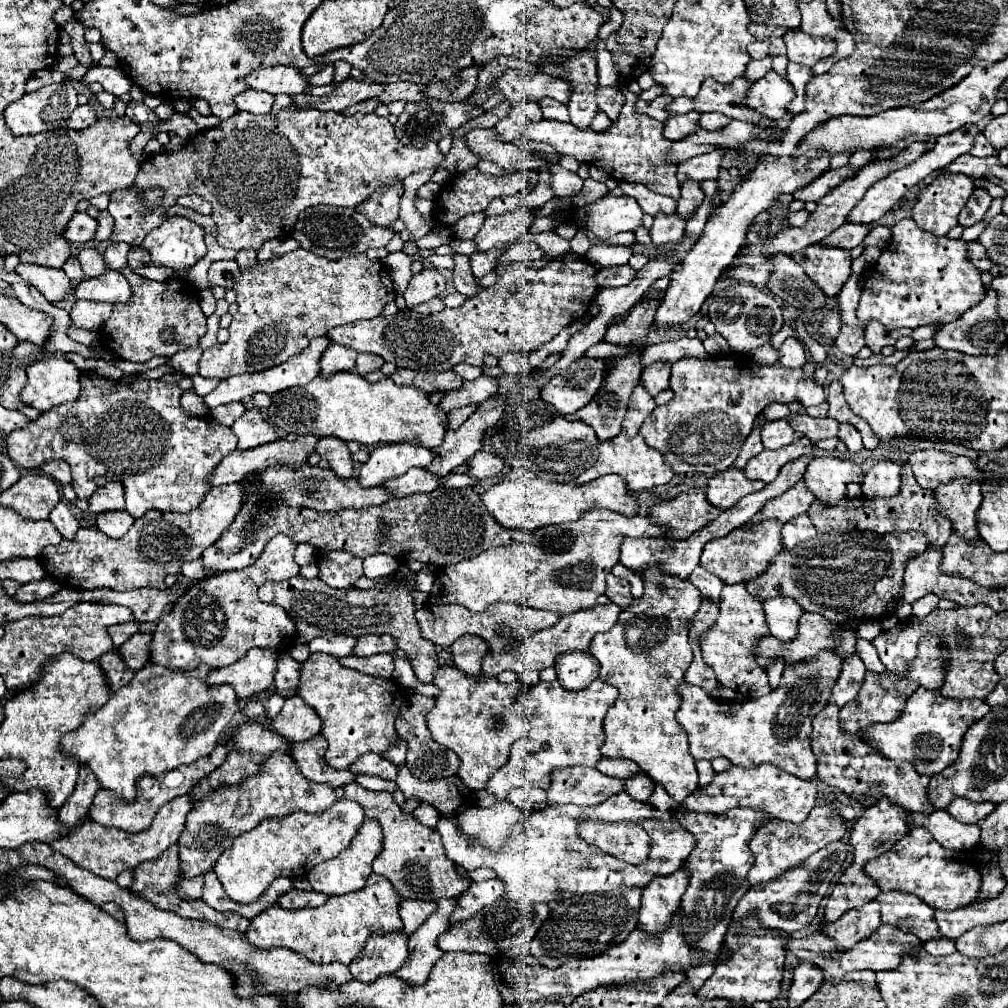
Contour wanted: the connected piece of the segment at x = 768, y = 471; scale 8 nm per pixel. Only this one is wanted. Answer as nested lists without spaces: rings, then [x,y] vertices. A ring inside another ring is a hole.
[[[802,437],[802,439],[796,439],[794,443],[790,443],[788,447],[782,447],[780,451],[762,451],[760,455],[756,455],[748,461],[748,465],[744,467],[744,475],[748,479],[760,479],[764,483],[770,483],[776,479],[776,475],[780,473],[784,463],[798,459],[800,455],[806,455],[808,451],[812,451],[812,447],[814,445],[810,443],[810,439]]]

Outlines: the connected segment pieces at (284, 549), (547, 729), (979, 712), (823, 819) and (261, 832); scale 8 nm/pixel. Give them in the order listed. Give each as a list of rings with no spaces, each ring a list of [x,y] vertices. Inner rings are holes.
[[[276,535],[250,567],[194,583],[176,601],[174,609],[158,621],[150,643],[150,663],[174,671],[190,671],[198,665],[218,669],[240,659],[252,647],[280,651],[282,643],[282,651],[288,651],[296,637],[294,623],[282,607],[260,603],[258,587],[266,581],[284,581],[298,575],[300,567],[294,563],[294,549],[296,543],[288,535]]]
[[[596,679],[582,691],[568,691],[562,689],[562,685],[558,683],[544,681],[534,685],[524,695],[530,731],[526,731],[526,735],[512,745],[508,763],[492,775],[486,789],[496,797],[504,799],[504,795],[516,787],[534,785],[544,789],[548,785],[550,771],[554,771],[556,767],[572,767],[572,765],[596,767],[598,761],[602,759],[600,747],[604,745],[602,719],[608,707],[616,701],[616,697],[618,697],[616,687],[604,683],[602,679]]]
[[[918,687],[906,701],[904,713],[892,723],[874,723],[860,731],[860,737],[880,751],[894,765],[910,763],[920,775],[936,775],[950,767],[960,753],[960,743],[968,727],[990,711],[984,699],[948,699],[938,691]]]
[[[816,807],[816,813],[810,813],[802,823],[790,823],[782,819],[766,819],[756,835],[750,841],[750,849],[756,857],[756,863],[748,871],[750,885],[762,885],[778,879],[784,871],[804,863],[812,853],[826,847],[832,841],[840,841],[846,835],[846,823],[834,807]]]
[[[342,799],[332,805],[324,815],[304,815],[292,813],[284,819],[268,819],[254,827],[250,833],[236,837],[232,847],[228,847],[216,861],[214,873],[218,875],[224,891],[238,903],[256,901],[266,887],[278,879],[288,877],[292,881],[306,879],[308,871],[350,845],[364,823],[364,811],[358,803]]]

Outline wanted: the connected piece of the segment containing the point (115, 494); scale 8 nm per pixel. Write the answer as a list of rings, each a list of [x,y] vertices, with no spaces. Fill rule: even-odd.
[[[106,483],[104,487],[96,489],[90,497],[92,513],[104,513],[104,511],[120,511],[124,509],[124,495],[120,483]]]

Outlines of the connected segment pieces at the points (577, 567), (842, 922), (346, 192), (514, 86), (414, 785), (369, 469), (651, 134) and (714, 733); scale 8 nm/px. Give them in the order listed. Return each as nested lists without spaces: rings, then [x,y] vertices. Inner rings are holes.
[[[590,509],[578,521],[534,531],[526,543],[496,547],[474,559],[438,569],[430,601],[438,605],[458,603],[474,613],[480,613],[498,601],[560,611],[562,615],[590,609],[596,605],[596,599],[604,595],[606,575],[620,559],[624,535],[660,537],[664,535],[664,527],[652,525],[642,515],[626,517],[608,509]]]
[[[866,901],[864,905],[846,911],[838,921],[824,921],[820,923],[818,931],[830,937],[836,947],[842,951],[852,949],[858,941],[872,935],[880,925],[880,907],[876,901]]]
[[[294,105],[282,109],[282,111],[276,113],[276,115],[274,115],[274,113],[252,115],[252,113],[246,113],[246,111],[236,111],[228,121],[222,121],[218,127],[214,127],[214,129],[202,129],[196,137],[192,137],[192,139],[186,143],[184,149],[180,149],[180,151],[176,151],[176,153],[158,153],[158,155],[148,157],[148,159],[142,163],[140,173],[136,175],[134,187],[130,187],[130,191],[128,191],[128,189],[118,189],[118,191],[110,193],[108,211],[110,211],[110,215],[112,215],[114,221],[116,221],[116,225],[114,225],[114,235],[110,237],[110,241],[116,241],[116,243],[118,243],[118,241],[126,241],[126,243],[132,243],[132,247],[136,247],[136,245],[142,243],[144,235],[148,235],[150,229],[158,227],[158,225],[164,221],[166,211],[160,211],[160,209],[154,209],[154,207],[152,207],[152,211],[148,211],[148,209],[142,205],[144,199],[140,199],[140,197],[144,197],[144,191],[158,187],[158,189],[164,191],[162,201],[160,201],[164,209],[172,207],[174,201],[176,201],[180,195],[188,195],[188,193],[196,193],[196,195],[200,195],[202,199],[210,201],[210,205],[212,205],[212,219],[214,219],[216,225],[218,225],[218,243],[220,243],[222,247],[230,247],[230,249],[236,249],[236,251],[240,251],[240,249],[254,249],[254,251],[260,251],[262,245],[264,245],[266,241],[270,241],[270,239],[286,239],[286,237],[290,237],[290,233],[292,233],[292,229],[294,229],[294,223],[296,223],[300,211],[304,211],[306,207],[312,207],[312,205],[356,207],[356,205],[358,205],[360,201],[364,201],[376,187],[380,187],[380,183],[386,183],[388,179],[406,179],[412,171],[418,171],[418,169],[424,169],[424,167],[430,167],[430,169],[436,169],[436,171],[438,171],[438,169],[444,169],[444,159],[446,159],[446,155],[438,149],[438,141],[428,141],[428,143],[422,145],[422,147],[404,145],[404,143],[398,141],[398,137],[396,137],[396,133],[394,133],[394,127],[390,125],[390,121],[388,121],[386,117],[378,117],[378,115],[374,115],[374,113],[356,113],[356,115],[352,115],[352,117],[346,117],[346,115],[334,113],[334,111],[302,109],[302,107],[294,107]]]
[[[506,69],[502,77],[496,81],[500,93],[504,93],[506,101],[512,105],[526,101],[538,101],[542,97],[552,97],[560,103],[568,103],[572,95],[572,83],[560,77],[552,77],[546,73],[530,73],[520,69]]]
[[[400,765],[396,785],[404,793],[406,799],[414,797],[418,801],[430,803],[440,813],[440,817],[446,817],[446,819],[454,819],[462,811],[470,807],[478,807],[476,793],[464,787],[458,775],[450,779],[422,783],[408,771],[406,765]]]
[[[408,443],[380,445],[362,465],[358,483],[362,487],[376,487],[388,479],[404,475],[412,467],[428,467],[428,463],[432,463],[432,451],[426,447]]]
[[[627,87],[622,88],[622,93],[626,98],[622,112],[618,121],[614,121],[606,131],[598,133],[598,131],[592,131],[590,127],[578,129],[572,123],[542,119],[540,123],[528,127],[524,131],[524,137],[538,141],[538,143],[548,143],[558,153],[570,155],[580,163],[590,163],[590,165],[606,171],[616,181],[642,183],[650,191],[678,201],[680,185],[676,183],[676,163],[666,159],[668,151],[672,149],[672,141],[664,137],[664,123],[636,111],[636,101],[638,101],[636,93],[630,93]]]
[[[832,649],[818,651],[812,659],[798,661],[792,665],[786,665],[782,671],[780,685],[766,697],[758,699],[746,699],[742,705],[734,705],[730,701],[716,701],[708,697],[700,687],[684,683],[680,687],[682,705],[676,713],[678,723],[686,729],[688,741],[690,741],[690,753],[694,759],[716,759],[716,757],[728,757],[732,765],[738,767],[756,767],[760,763],[772,763],[778,769],[784,769],[790,775],[796,775],[800,779],[810,779],[816,775],[816,757],[812,755],[810,747],[810,733],[812,733],[812,719],[828,705],[828,699],[832,695],[832,687],[840,677],[842,671],[842,657]]]

